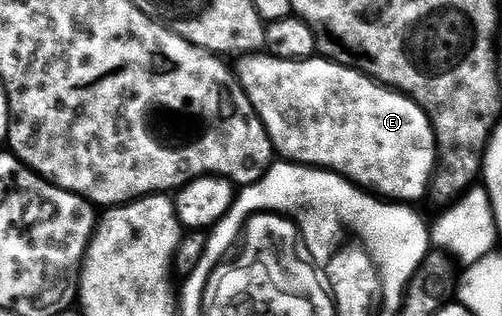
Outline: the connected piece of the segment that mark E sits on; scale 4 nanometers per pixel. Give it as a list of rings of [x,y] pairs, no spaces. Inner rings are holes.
[[[245,55],[235,65],[235,76],[240,81],[243,91],[251,99],[253,109],[259,115],[259,119],[265,124],[267,135],[273,141],[273,148],[282,158],[290,162],[327,169],[330,173],[339,173],[352,181],[354,185],[394,203],[417,203],[421,196],[428,194],[431,189],[433,174],[437,168],[437,139],[433,136],[433,124],[429,122],[429,115],[424,109],[420,109],[413,100],[403,93],[392,89],[386,89],[384,85],[378,85],[372,77],[366,77],[360,69],[348,69],[345,65],[338,65],[336,61],[328,59],[310,59],[307,61],[284,61],[278,57],[268,55]]]

